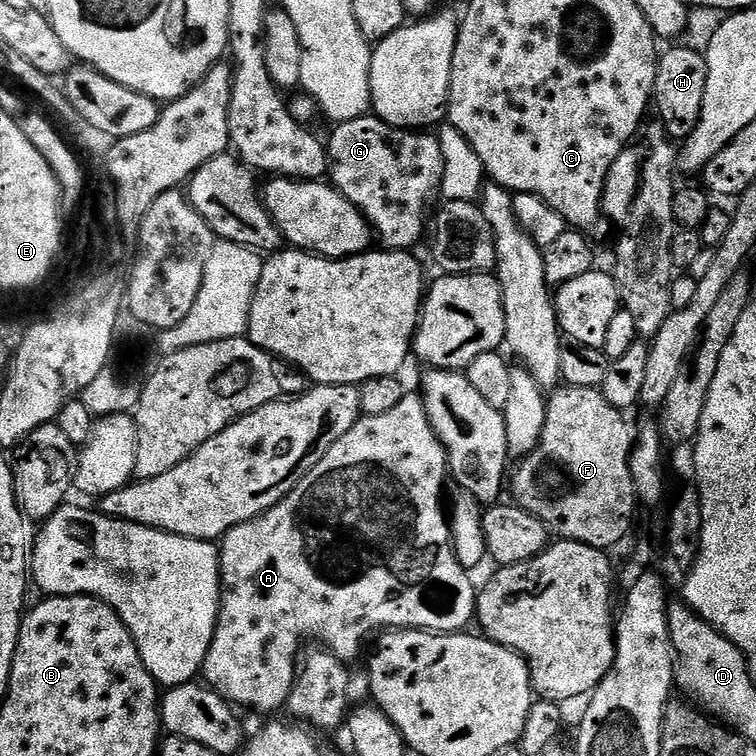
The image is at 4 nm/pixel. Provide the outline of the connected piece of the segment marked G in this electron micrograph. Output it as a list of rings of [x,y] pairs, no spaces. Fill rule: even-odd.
[[[365,114],[354,118],[353,120],[341,120],[335,125],[336,128],[329,136],[326,136],[326,147],[328,150],[328,176],[330,177],[330,183],[332,187],[337,188],[344,197],[350,202],[354,202],[354,206],[360,213],[366,217],[369,224],[372,225],[372,231],[375,239],[380,240],[385,249],[388,250],[412,250],[415,249],[415,244],[419,242],[424,236],[424,223],[429,223],[430,212],[428,216],[428,207],[431,206],[435,200],[441,199],[440,187],[442,186],[442,170],[444,169],[444,163],[442,162],[442,146],[439,139],[435,135],[425,134],[420,130],[409,130],[407,128],[392,128],[387,122],[381,120],[379,116],[375,114]]]

